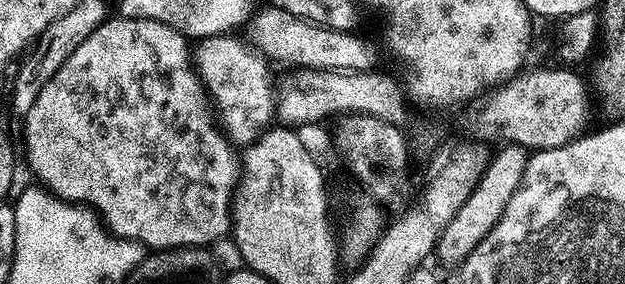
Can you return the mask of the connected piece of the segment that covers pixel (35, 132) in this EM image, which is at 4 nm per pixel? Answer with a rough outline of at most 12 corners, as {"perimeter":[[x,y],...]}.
{"perimeter":[[107,18],[26,163],[146,249],[231,234],[240,155],[192,47]]}

